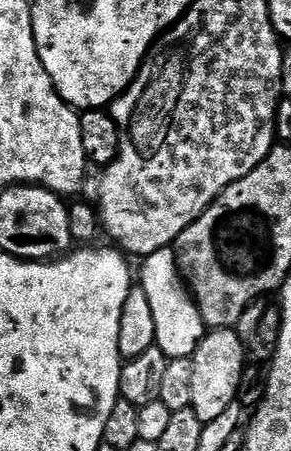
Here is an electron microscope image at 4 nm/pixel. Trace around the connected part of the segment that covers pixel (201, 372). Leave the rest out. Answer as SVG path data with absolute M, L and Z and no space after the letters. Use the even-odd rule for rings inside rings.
M219 327L201 338L197 351L192 355L195 373L191 388L191 408L203 424L215 421L233 403L237 402L239 381L247 366L246 344L237 336L236 330Z

